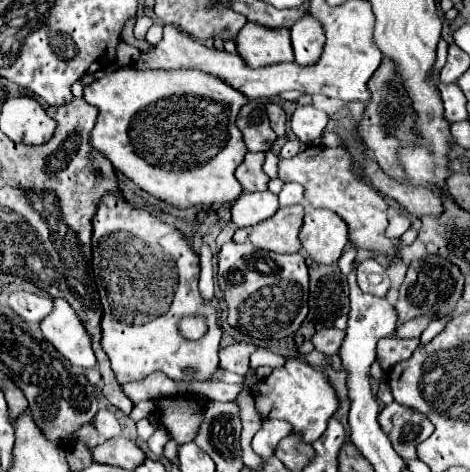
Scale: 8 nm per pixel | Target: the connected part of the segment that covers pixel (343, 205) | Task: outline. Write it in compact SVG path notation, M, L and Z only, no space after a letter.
M310 145L304 153L298 153L292 159L282 159L278 165L278 177L286 181L300 183L306 189L306 199L312 207L322 207L338 213L350 229L350 241L368 251L376 251L376 257L386 259L390 263L396 253L400 241L390 241L384 237L384 229L388 227L388 205L386 199L370 189L370 185L358 175L350 155L340 147L324 147L324 145Z

